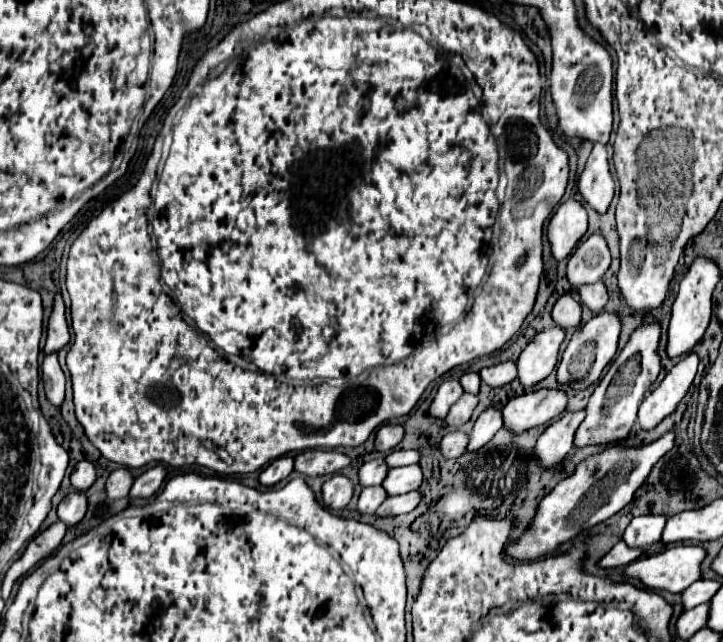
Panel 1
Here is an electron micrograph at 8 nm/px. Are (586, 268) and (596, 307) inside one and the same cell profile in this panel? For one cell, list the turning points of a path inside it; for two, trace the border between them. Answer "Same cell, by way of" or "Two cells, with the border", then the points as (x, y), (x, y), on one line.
Two cells, with the border (574, 292), (579, 287), (589, 286), (590, 284), (596, 283), (597, 281), (603, 280)

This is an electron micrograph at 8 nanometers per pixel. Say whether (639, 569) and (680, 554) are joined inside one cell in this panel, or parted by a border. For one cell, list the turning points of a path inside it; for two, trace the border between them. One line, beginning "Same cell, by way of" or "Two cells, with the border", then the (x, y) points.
Same cell, by way of (664, 567)

